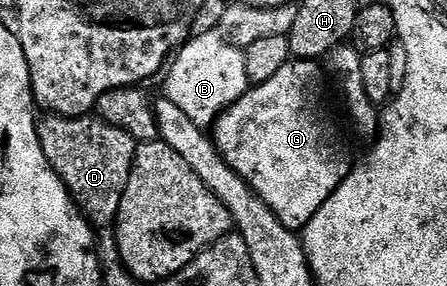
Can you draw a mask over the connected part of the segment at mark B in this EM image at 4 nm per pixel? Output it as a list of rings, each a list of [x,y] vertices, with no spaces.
[[[218,32],[191,37],[169,63],[164,96],[199,126],[211,127],[222,111],[250,88],[243,51],[230,45]]]

